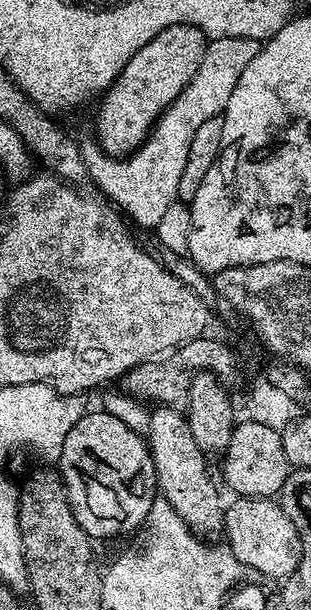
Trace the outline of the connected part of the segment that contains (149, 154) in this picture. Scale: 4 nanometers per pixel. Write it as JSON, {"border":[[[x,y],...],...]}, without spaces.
{"border":[[[240,37],[213,38],[207,44],[204,59],[200,63],[196,75],[192,75],[190,85],[184,87],[184,91],[180,91],[178,98],[166,108],[165,113],[155,123],[150,131],[150,136],[129,157],[125,159],[110,157],[96,143],[83,144],[81,151],[83,161],[86,164],[87,178],[98,184],[96,186],[97,192],[117,206],[119,210],[122,210],[128,217],[130,215],[129,220],[131,222],[134,220],[140,228],[150,229],[150,231],[157,230],[160,219],[166,214],[168,207],[172,207],[172,203],[179,200],[180,174],[184,172],[184,163],[188,163],[188,147],[192,147],[192,135],[196,135],[196,131],[207,119],[221,117],[225,113],[228,99],[232,99],[232,91],[240,79],[240,74],[244,71],[244,67],[248,67],[248,63],[252,63],[252,59],[256,59],[258,51],[259,46],[257,44],[244,43]]]}

